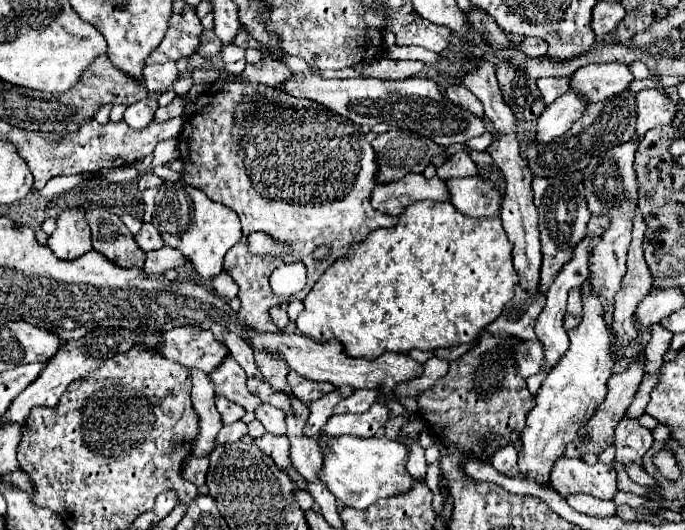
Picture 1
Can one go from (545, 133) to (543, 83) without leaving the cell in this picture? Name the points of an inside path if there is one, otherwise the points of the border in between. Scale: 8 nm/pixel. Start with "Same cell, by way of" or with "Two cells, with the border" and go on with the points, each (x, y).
Two cells, with the border (546, 105), (552, 104), (559, 96), (570, 91)

